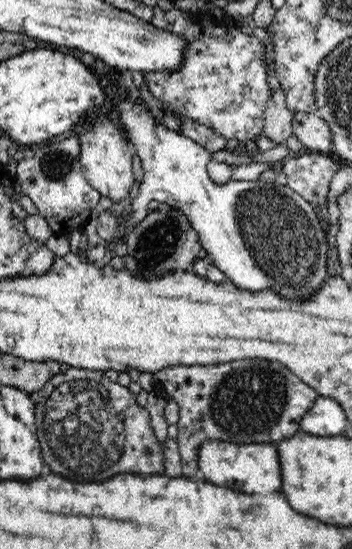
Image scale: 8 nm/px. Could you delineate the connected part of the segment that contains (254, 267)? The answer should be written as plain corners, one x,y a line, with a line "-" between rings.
128,78
115,80
117,86
122,89
120,95
122,101
117,106
119,122
123,126
121,130
127,131
133,153
140,157
144,175
140,187
134,193
135,198
129,208
130,214
124,218
120,232
128,236
131,228
135,227
135,224
150,211
148,204
152,200
158,200
164,206
178,209
186,215
186,219
190,219
202,244
203,255
209,258
214,266
226,275
227,280
234,282
236,286
248,288
252,292
270,288
286,298
314,294
326,278
326,254
330,245
326,242
326,234
324,234
326,228
321,222
321,212
317,210
317,206
304,200
288,185
266,183
262,179
230,180
223,185
214,183
206,171
211,153
186,135
168,129
162,125
161,120
156,121
146,103
139,98
128,81

